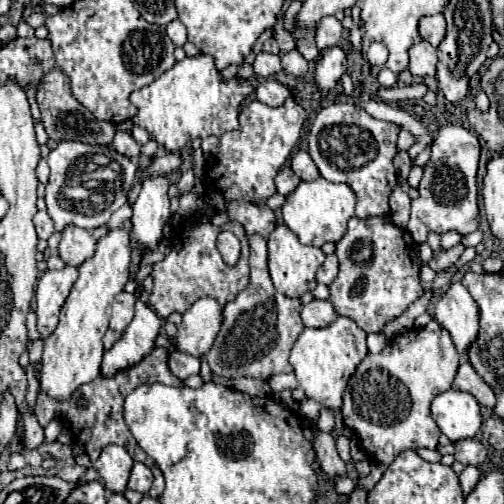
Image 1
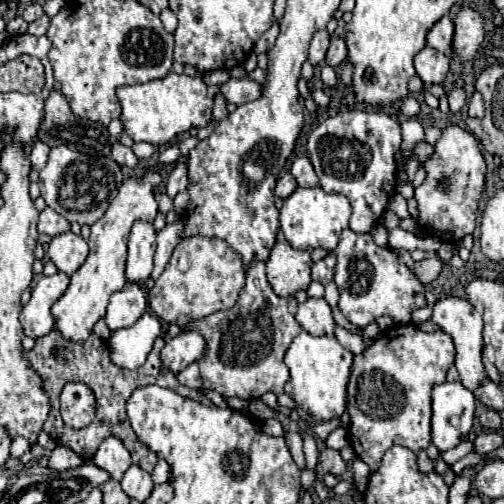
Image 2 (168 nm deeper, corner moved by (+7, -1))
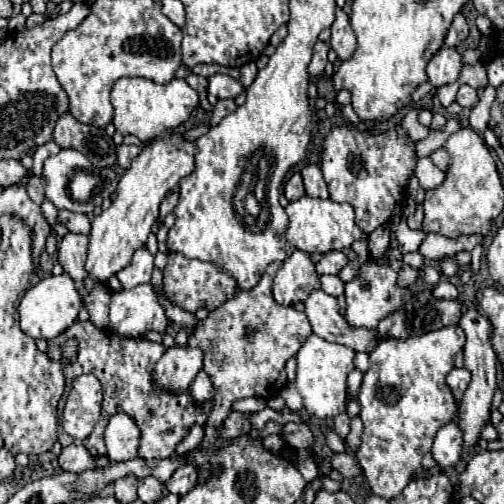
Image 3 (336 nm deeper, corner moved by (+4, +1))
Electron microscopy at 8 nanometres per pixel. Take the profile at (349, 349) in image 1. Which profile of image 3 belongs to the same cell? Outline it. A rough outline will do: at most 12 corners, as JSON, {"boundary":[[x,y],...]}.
{"boundary":[[310,335],[296,353],[304,409],[346,409],[356,351]]}

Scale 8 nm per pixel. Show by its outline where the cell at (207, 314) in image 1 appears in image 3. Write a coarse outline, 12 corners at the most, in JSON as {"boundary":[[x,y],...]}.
{"boundary":[[170,347],[154,389],[184,393],[202,369],[196,347]]}

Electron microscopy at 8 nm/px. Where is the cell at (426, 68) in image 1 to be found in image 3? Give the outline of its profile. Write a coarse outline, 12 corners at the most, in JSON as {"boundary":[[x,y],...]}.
{"boundary":[[442,47],[426,67],[434,87],[454,83],[462,57],[454,47]]}

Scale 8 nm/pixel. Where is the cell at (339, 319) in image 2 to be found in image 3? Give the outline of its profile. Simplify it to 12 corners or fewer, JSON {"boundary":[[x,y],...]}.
{"boundary":[[322,275],[322,291],[340,297],[344,281],[338,275]]}

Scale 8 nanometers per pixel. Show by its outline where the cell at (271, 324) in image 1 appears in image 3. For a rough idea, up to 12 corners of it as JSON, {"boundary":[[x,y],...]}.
{"boundary":[[272,263],[188,339],[214,383],[208,427],[270,399],[312,333]]}

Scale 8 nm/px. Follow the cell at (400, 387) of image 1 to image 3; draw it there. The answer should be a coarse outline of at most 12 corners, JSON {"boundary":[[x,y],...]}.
{"boundary":[[460,325],[382,339],[356,459],[392,499],[458,411]]}

